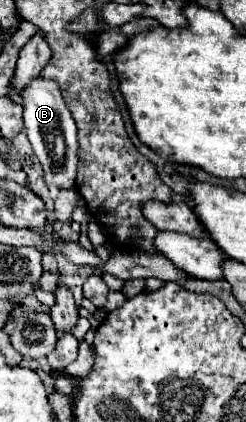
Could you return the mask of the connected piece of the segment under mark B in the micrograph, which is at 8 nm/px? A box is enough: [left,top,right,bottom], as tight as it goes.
[20,78,78,188]

